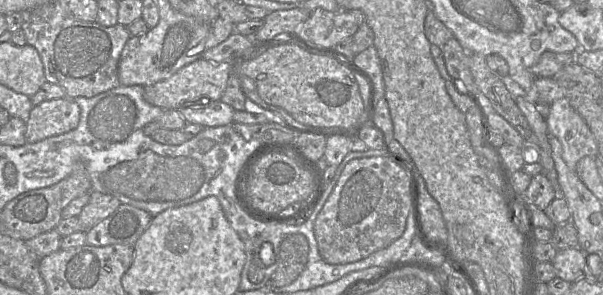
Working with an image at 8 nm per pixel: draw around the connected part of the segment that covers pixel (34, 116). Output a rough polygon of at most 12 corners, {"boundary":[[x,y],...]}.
{"boundary":[[69,97],[33,106],[26,142],[35,143],[78,126],[79,105]]}

